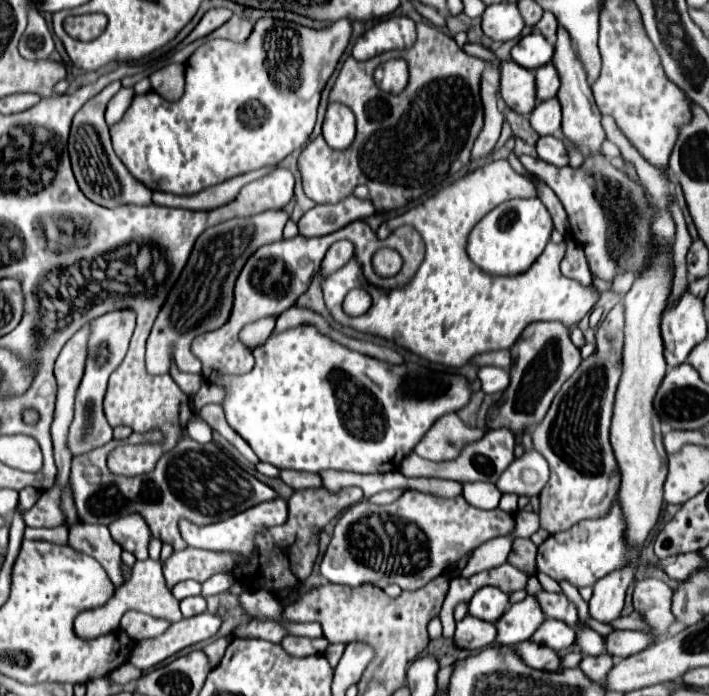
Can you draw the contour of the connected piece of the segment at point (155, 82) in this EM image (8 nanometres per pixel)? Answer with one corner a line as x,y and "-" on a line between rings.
169,64
153,72
149,78
153,90
159,96
163,96
165,100
179,100
179,96
183,94
183,74
185,74
183,64

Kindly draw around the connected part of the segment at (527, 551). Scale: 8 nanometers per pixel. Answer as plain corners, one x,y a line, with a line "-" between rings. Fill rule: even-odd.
517,538
513,544
513,550
509,554
509,564
515,564
523,568
523,572
533,572
535,570
535,556
537,556
537,546
531,540

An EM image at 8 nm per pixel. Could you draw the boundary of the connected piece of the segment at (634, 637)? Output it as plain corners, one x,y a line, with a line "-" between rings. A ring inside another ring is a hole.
615,630
607,636
607,648
611,648
611,656
631,656
643,652
655,642
655,638
647,632
631,632
631,630

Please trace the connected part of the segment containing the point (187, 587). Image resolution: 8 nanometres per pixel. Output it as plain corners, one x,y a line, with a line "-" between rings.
185,580
185,582
179,582
171,592
177,600
189,598
189,596
199,596
201,594
201,584
197,580

